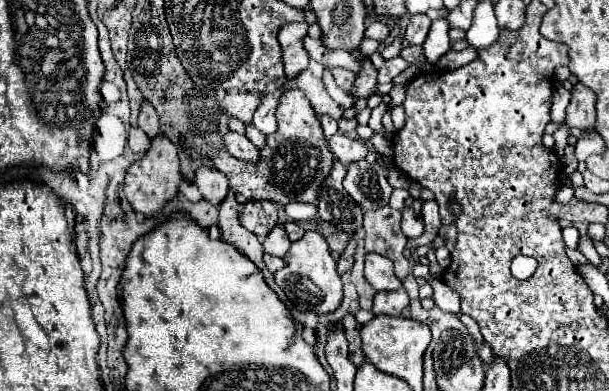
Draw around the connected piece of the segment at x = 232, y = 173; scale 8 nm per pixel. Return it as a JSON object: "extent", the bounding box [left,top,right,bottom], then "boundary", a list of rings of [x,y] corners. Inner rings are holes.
{"extent":[209,89,333,205],"boundary":[[[289,89],[281,95],[277,105],[277,125],[277,131],[267,137],[267,147],[261,149],[259,163],[245,163],[229,157],[223,149],[213,149],[209,157],[215,163],[215,169],[227,175],[231,189],[247,199],[277,201],[281,205],[293,201],[313,203],[317,201],[321,181],[333,167],[333,155],[323,137],[319,119],[315,111],[311,111],[311,103],[303,91]]]}

